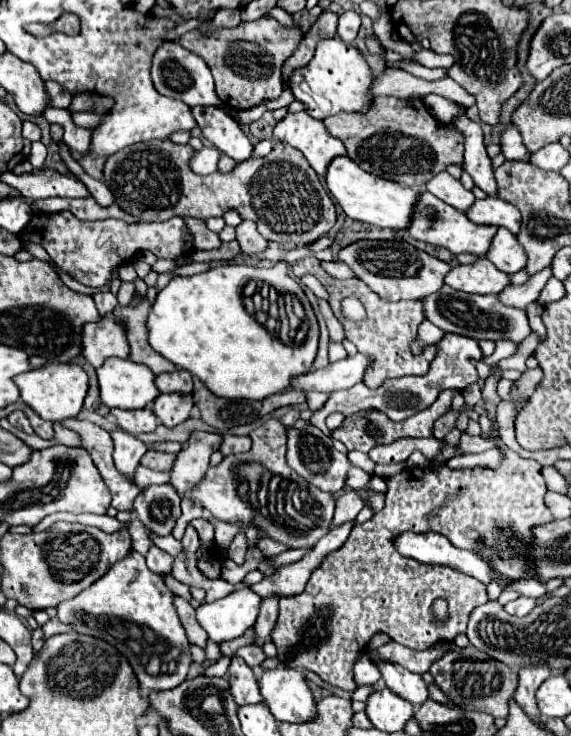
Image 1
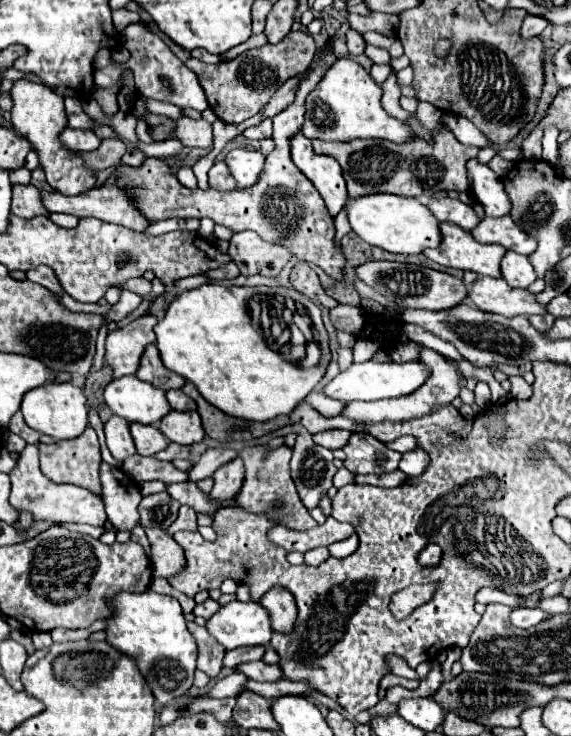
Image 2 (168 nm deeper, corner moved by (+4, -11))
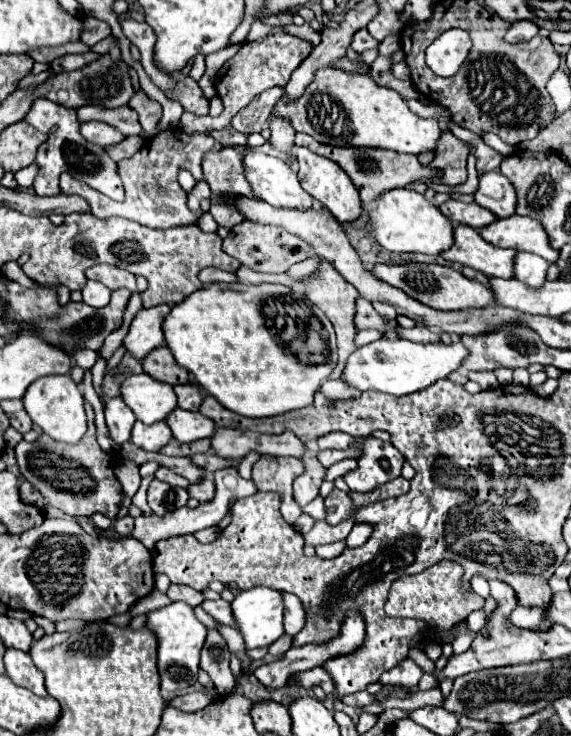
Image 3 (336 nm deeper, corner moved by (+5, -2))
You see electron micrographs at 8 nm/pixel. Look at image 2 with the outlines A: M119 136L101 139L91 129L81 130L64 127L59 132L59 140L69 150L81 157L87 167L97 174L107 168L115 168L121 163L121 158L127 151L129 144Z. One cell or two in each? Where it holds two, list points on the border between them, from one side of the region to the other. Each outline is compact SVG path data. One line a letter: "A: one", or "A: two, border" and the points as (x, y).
A: two, border (101, 139), (98, 147), (78, 154)

